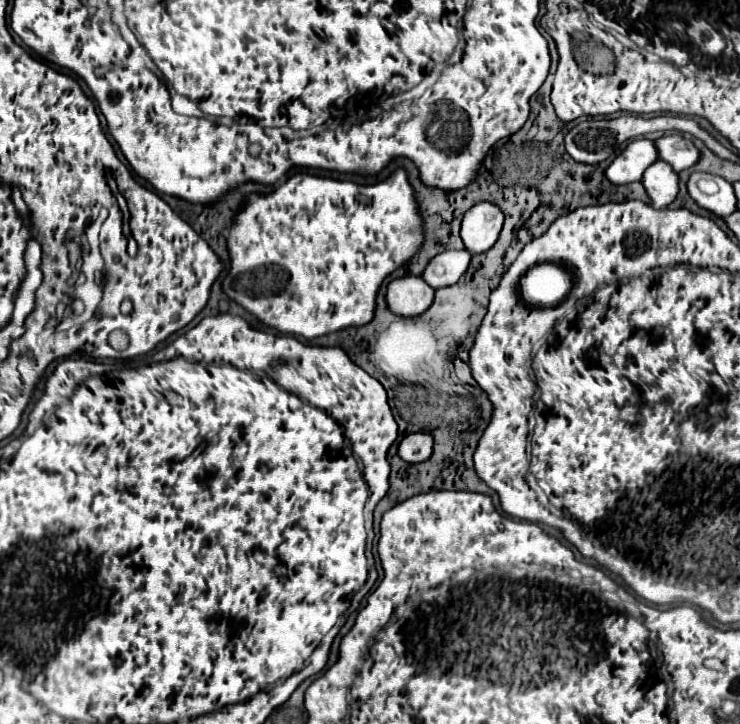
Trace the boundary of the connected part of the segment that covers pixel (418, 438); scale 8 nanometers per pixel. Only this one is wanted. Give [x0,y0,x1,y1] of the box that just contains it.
[399,432,433,464]

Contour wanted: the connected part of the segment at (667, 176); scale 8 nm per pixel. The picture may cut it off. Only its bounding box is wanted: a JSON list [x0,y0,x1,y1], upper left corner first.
[641,160,679,208]

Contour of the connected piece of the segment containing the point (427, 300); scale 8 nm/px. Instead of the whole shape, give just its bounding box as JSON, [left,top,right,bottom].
[387,276,435,318]

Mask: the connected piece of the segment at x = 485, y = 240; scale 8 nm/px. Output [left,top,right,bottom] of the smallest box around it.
[461,202,505,252]

